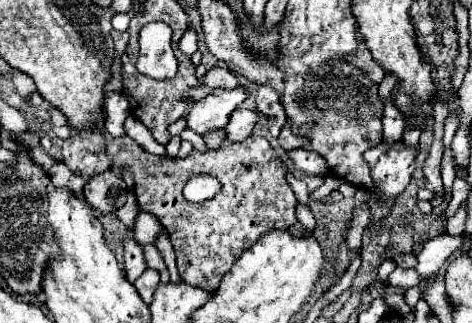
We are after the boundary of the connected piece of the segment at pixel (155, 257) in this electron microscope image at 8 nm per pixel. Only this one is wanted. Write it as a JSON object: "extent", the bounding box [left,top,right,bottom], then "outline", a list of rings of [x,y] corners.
{"extent":[143,245,170,283],"outline":[[[154,245],[143,246],[143,252],[147,266],[152,269],[156,269],[160,273],[160,281],[167,283],[170,281],[170,274],[165,265],[163,257]]]}

